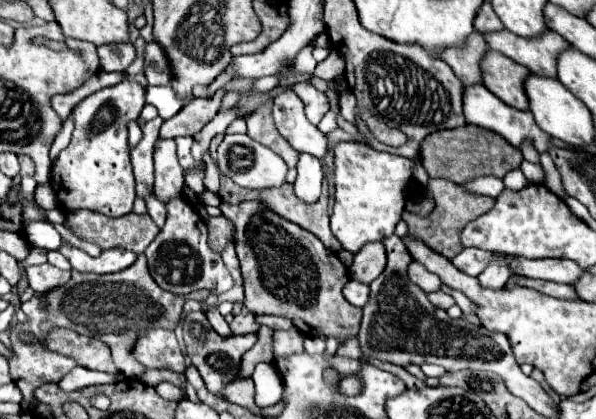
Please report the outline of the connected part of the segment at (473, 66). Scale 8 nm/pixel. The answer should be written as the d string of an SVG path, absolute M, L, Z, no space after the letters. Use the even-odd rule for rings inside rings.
M473 32L471 38L467 38L467 46L463 50L443 50L443 60L453 68L465 86L475 86L483 84L479 64L487 50L489 46L483 36L479 32Z

